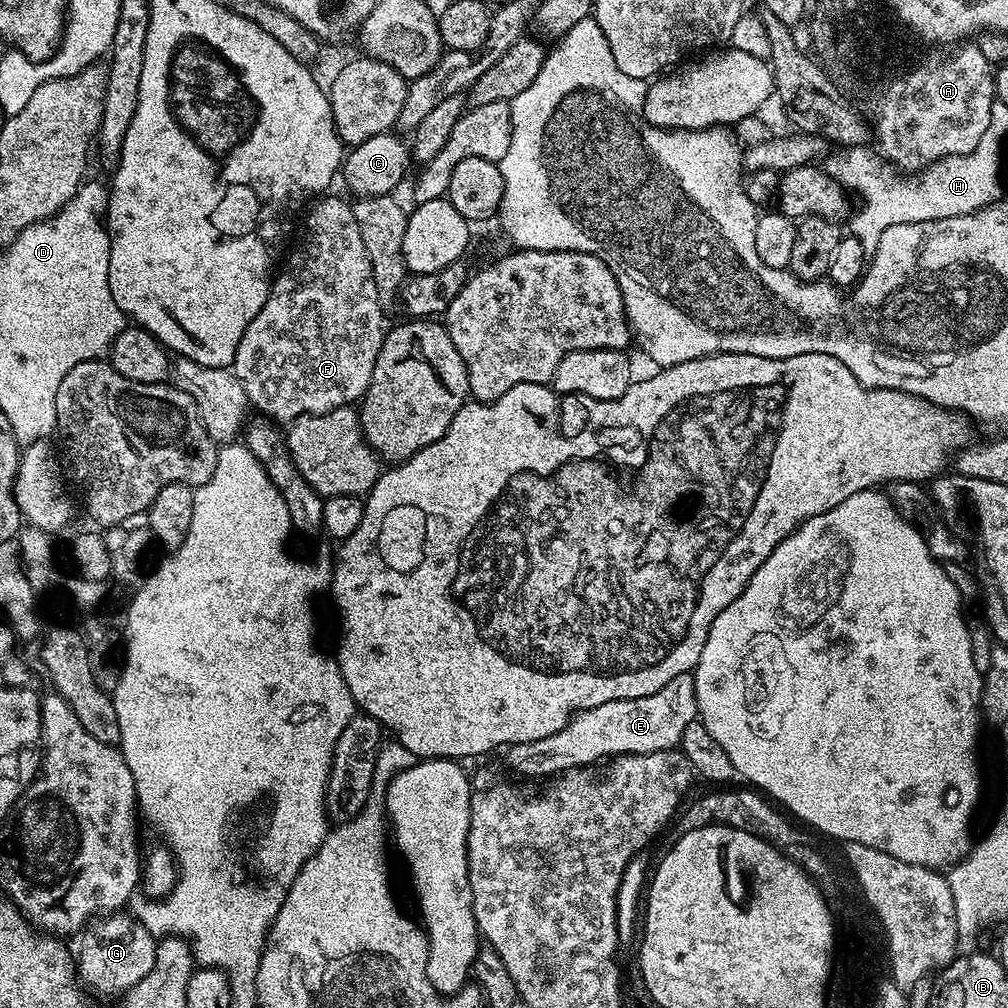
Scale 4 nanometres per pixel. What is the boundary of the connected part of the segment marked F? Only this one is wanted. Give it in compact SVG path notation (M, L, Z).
M324 194L307 209L308 217L304 220L304 233L296 244L296 249L288 256L284 264L284 273L277 275L272 281L272 289L268 291L266 302L258 314L254 314L254 322L246 326L246 334L242 334L242 342L238 342L238 350L234 354L231 369L235 372L238 382L242 382L242 390L246 390L246 398L253 409L256 408L264 416L272 420L291 422L300 416L321 416L330 410L338 410L355 405L370 386L370 378L374 374L374 362L378 362L378 350L382 350L382 342L386 335L384 328L385 305L381 303L378 290L375 288L374 272L371 270L370 256L366 254L365 243L355 221L355 210L351 203L340 196Z

